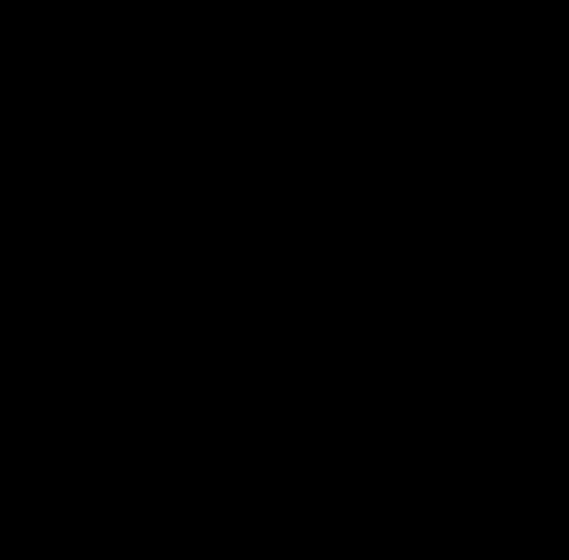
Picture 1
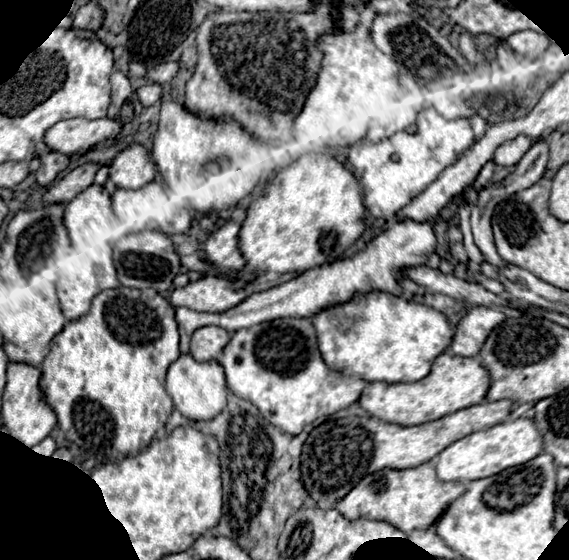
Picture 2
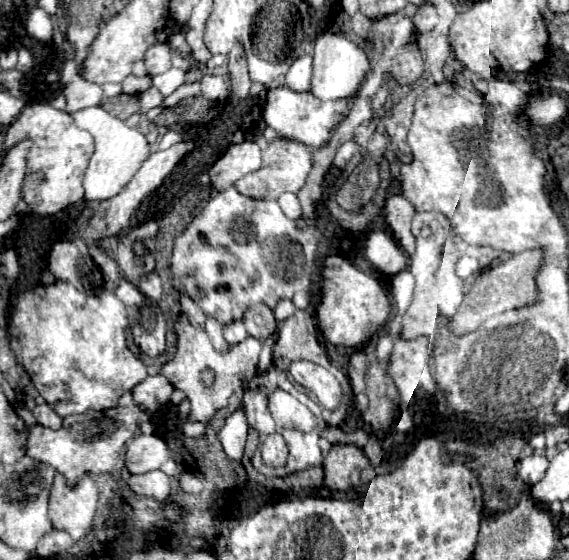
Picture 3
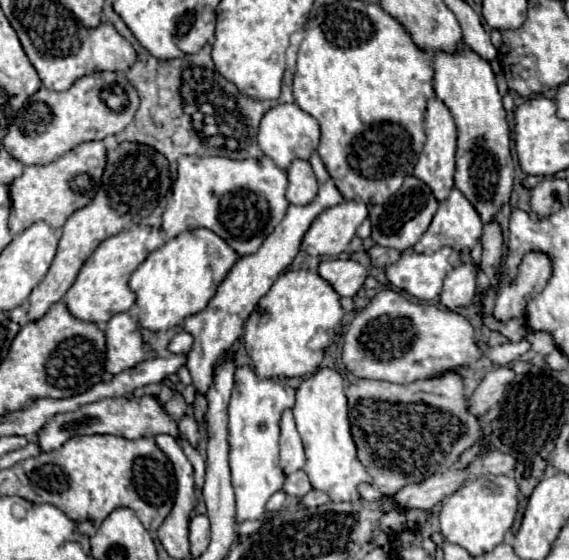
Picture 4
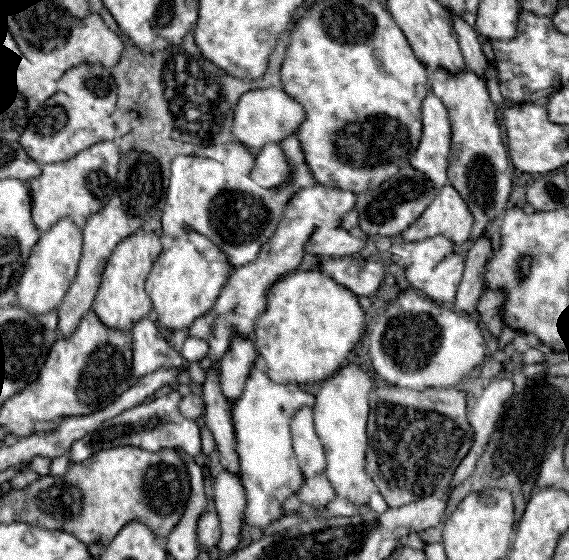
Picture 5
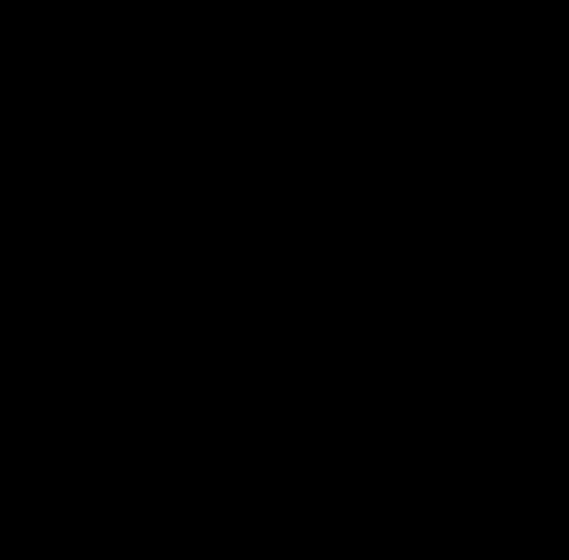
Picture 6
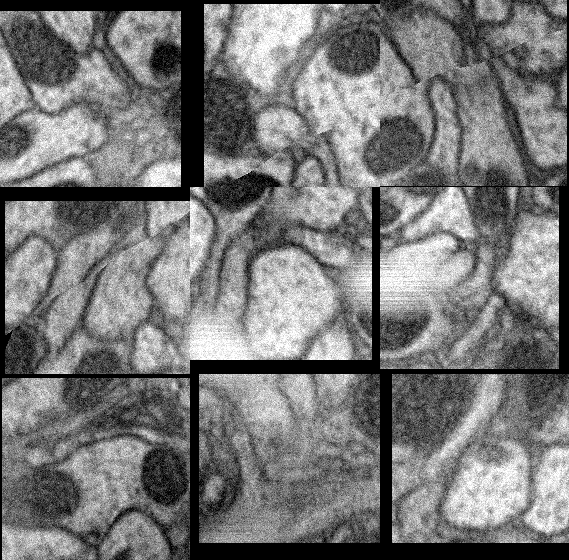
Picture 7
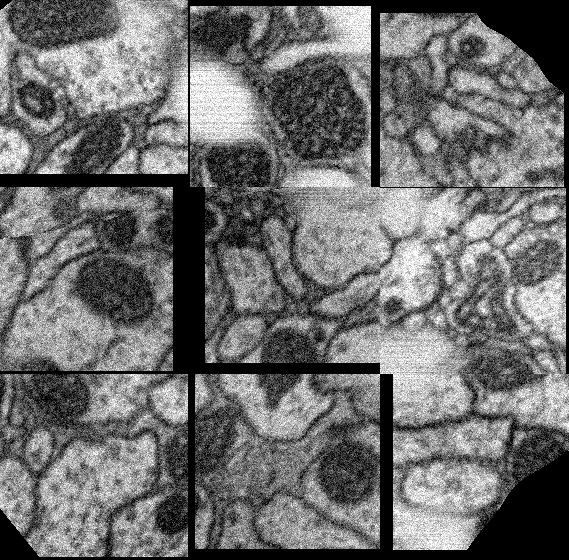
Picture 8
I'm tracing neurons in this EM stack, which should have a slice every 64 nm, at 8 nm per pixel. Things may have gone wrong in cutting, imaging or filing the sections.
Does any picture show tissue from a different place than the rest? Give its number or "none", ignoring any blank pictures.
3

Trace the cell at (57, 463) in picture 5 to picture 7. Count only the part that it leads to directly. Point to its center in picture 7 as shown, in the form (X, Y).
(68, 445)

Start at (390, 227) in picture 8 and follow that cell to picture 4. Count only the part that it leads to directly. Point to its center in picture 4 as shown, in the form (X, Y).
(292, 448)

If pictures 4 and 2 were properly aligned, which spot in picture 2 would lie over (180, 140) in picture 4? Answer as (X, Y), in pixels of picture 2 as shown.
(284, 462)

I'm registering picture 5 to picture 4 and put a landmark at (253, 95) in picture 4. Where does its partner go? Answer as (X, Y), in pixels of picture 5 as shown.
(233, 81)

